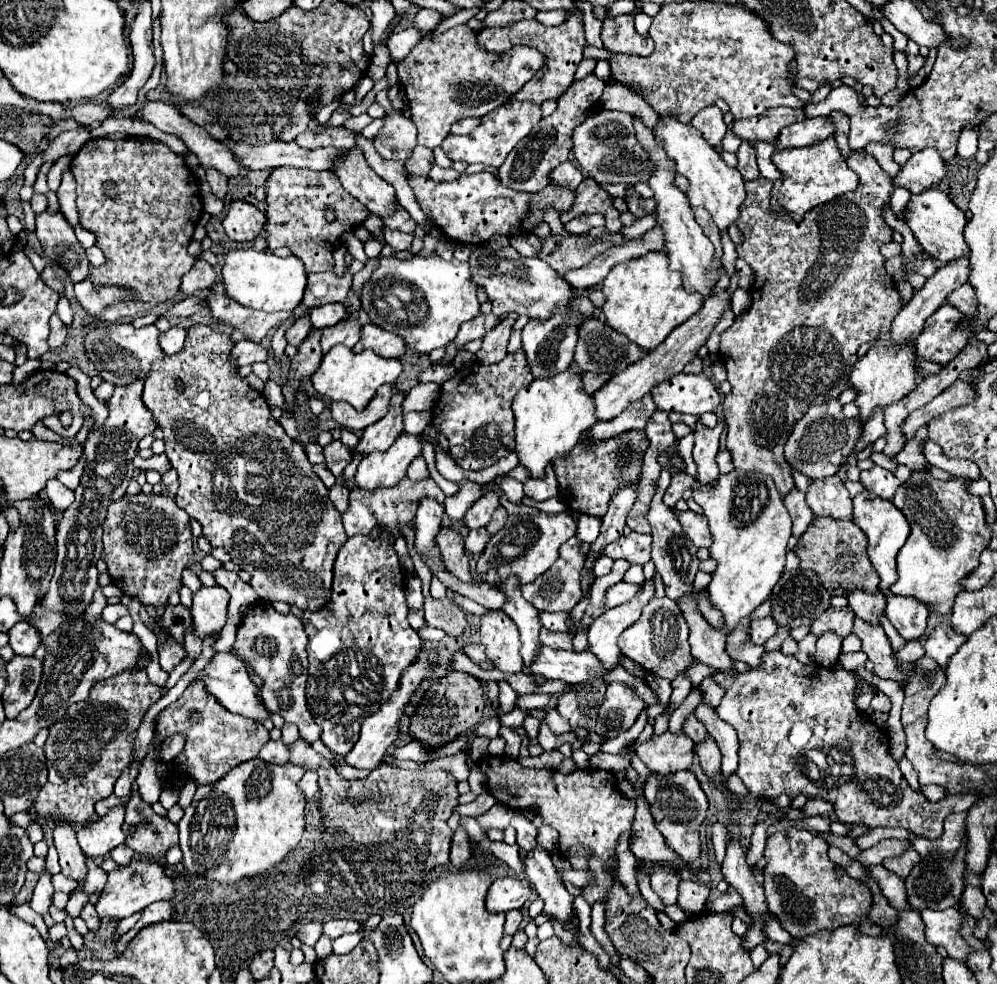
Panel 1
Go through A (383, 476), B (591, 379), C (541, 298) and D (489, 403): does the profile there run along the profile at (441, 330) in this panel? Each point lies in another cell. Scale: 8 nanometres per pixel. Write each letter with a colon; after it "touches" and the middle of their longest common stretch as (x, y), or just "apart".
A: apart
B: apart
C: touches (469, 276)
D: apart

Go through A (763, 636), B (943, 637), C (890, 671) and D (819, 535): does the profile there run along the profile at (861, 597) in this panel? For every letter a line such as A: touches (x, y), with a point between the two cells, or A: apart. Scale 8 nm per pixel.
A: apart
B: apart
C: touches (866, 620)
D: touches (863, 590)

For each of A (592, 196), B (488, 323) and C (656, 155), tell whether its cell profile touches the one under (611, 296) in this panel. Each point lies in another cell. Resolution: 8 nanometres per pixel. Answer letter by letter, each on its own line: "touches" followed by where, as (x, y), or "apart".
A: apart
B: apart
C: touches (681, 275)

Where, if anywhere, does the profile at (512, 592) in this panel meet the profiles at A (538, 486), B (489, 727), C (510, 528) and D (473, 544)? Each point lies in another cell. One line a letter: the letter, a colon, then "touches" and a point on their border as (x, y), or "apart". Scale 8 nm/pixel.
A: apart
B: apart
C: touches (508, 579)
D: apart

